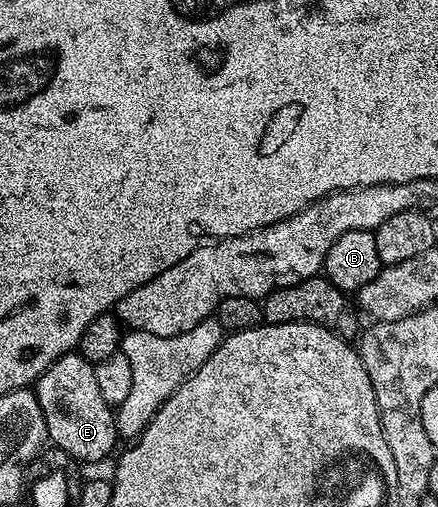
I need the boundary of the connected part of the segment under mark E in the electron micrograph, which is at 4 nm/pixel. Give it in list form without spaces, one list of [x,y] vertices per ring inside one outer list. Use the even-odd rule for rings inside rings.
[[[78,351],[68,352],[49,365],[34,381],[33,391],[45,418],[48,441],[54,447],[65,450],[72,461],[84,460],[87,464],[95,464],[111,451],[116,451],[117,433],[112,405],[101,398],[95,365],[80,356]]]

